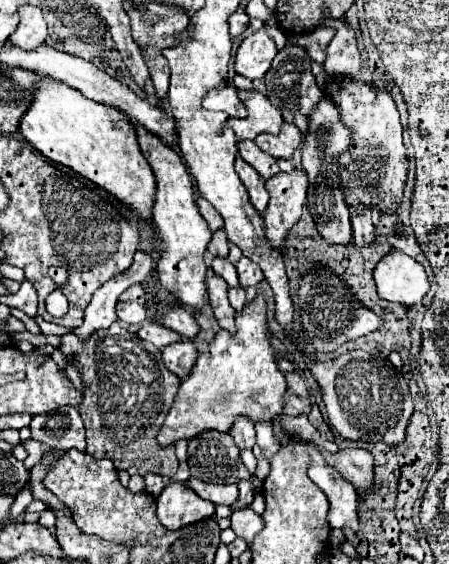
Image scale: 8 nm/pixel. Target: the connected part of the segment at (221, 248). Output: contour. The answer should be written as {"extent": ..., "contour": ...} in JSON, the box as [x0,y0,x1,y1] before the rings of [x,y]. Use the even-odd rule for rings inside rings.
{"extent":[207,230,229,258],"contour":[[[217,230],[213,234],[213,240],[209,242],[209,248],[207,248],[213,256],[219,256],[219,258],[227,258],[229,254],[229,242],[227,242],[227,236],[225,236],[225,230]]]}

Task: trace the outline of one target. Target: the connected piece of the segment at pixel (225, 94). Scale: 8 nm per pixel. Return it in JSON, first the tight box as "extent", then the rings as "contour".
{"extent":[203,86,247,118],"contour":[[[229,86],[221,88],[217,92],[209,92],[209,96],[205,96],[205,100],[203,100],[203,108],[213,110],[213,112],[221,110],[233,118],[245,118],[247,116],[243,102],[235,94],[235,88],[229,88]]]}

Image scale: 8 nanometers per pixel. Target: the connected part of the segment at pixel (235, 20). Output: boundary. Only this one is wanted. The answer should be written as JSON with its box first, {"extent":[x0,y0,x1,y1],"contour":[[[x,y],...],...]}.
{"extent":[229,10,249,36],"contour":[[[235,10],[231,16],[229,16],[229,26],[231,26],[231,36],[239,36],[245,32],[245,28],[249,26],[249,16],[245,10]]]}

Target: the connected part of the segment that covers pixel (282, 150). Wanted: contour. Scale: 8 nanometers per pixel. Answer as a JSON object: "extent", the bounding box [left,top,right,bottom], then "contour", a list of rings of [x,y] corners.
{"extent":[255,122,301,158],"contour":[[[283,122],[283,128],[277,136],[273,134],[259,134],[255,138],[255,142],[259,144],[259,148],[267,154],[271,154],[273,158],[291,158],[293,152],[299,148],[301,144],[301,130],[295,124],[287,124]]]}

